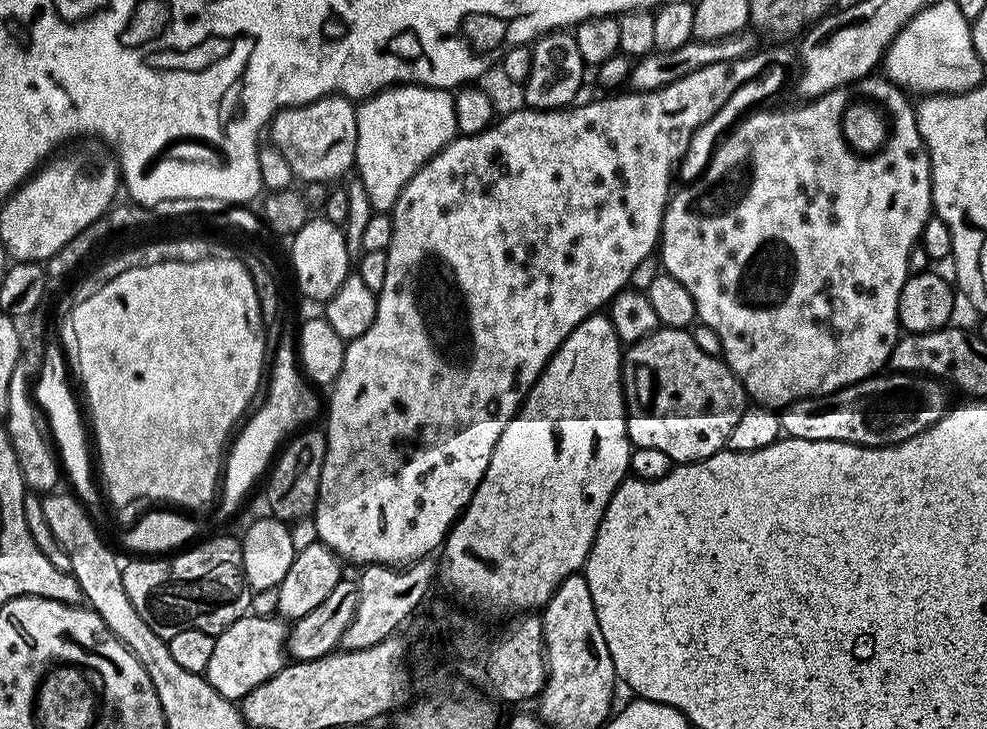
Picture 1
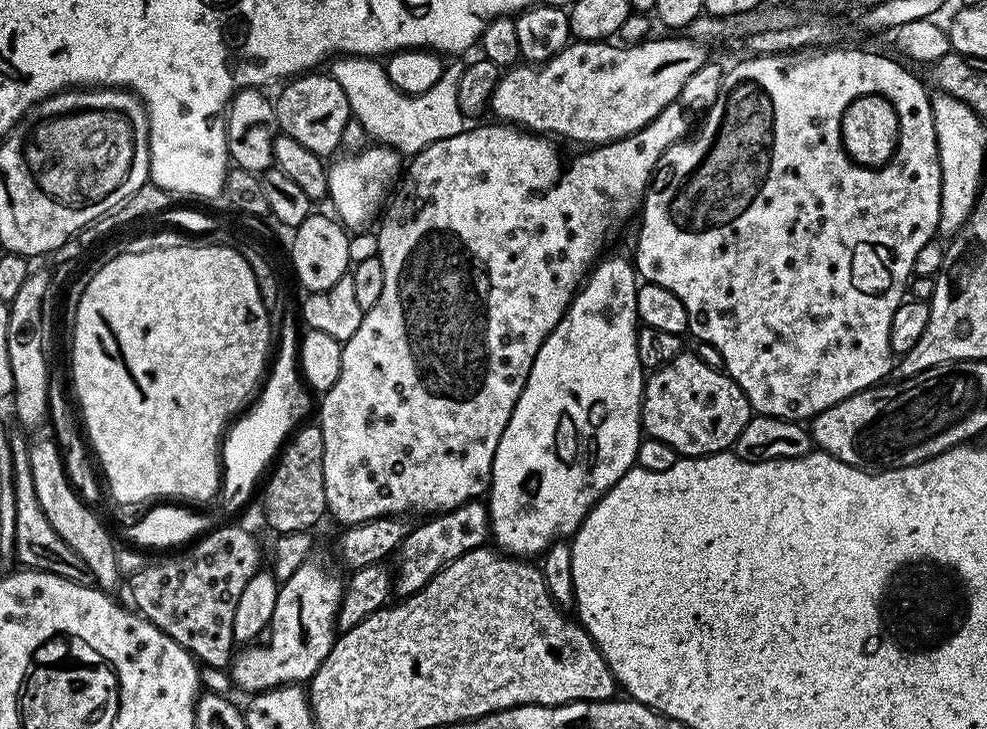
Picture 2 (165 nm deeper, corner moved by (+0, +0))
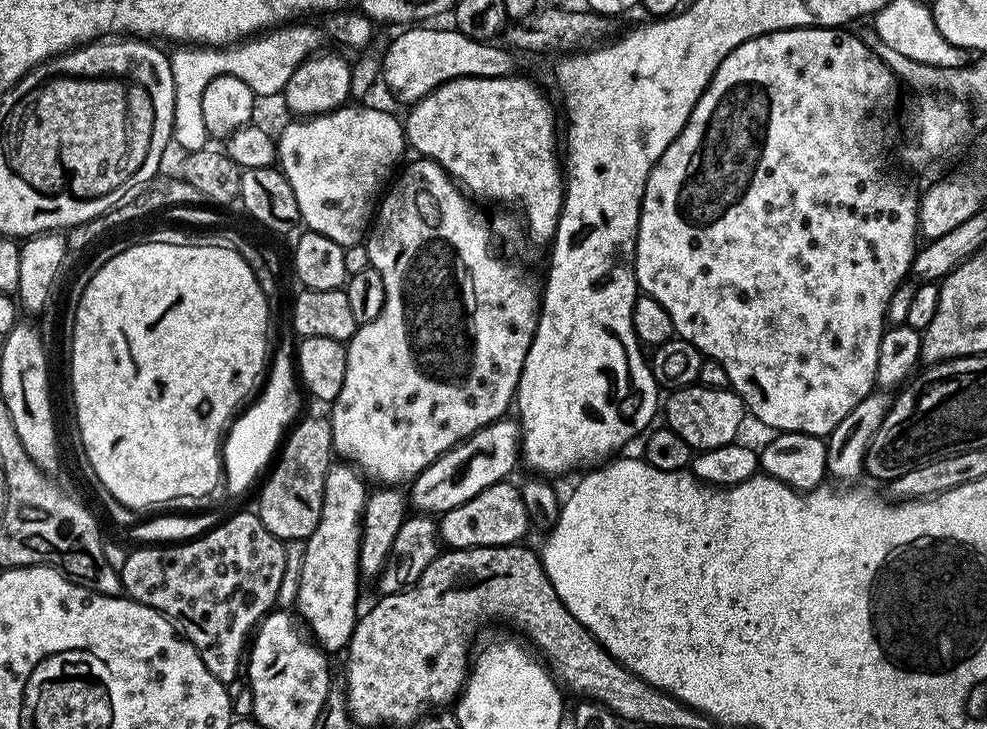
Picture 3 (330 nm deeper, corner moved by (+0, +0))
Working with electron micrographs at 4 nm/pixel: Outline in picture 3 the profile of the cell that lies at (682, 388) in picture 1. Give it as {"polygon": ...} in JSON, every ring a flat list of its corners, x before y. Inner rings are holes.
{"polygon":[[693,386,691,388,680,388,671,393,663,401,662,416,665,416,667,427,683,438,693,450,705,452,718,446,726,446,737,439,740,427,744,424,746,409,742,398,733,392,731,387,706,388]]}

